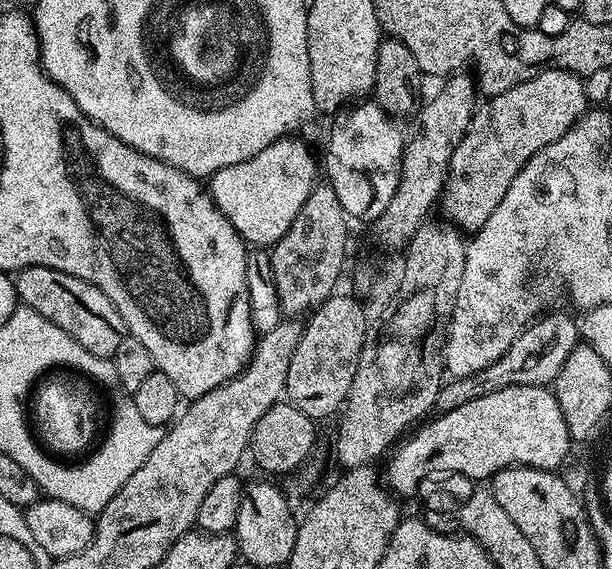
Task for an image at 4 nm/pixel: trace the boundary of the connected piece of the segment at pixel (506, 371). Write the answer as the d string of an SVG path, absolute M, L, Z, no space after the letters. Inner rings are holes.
M553 310L544 313L530 326L525 327L517 340L513 340L513 344L509 344L507 351L491 366L486 366L469 378L452 377L444 381L435 401L435 410L452 410L461 404L469 404L469 400L477 396L485 396L489 392L497 392L510 386L550 387L561 372L565 360L569 360L569 352L573 352L573 348L581 342L580 323L574 318L576 315L566 314L563 310Z

